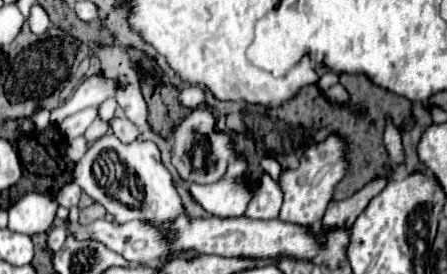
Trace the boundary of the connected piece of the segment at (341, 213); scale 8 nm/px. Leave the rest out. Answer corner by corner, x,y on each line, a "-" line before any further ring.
376,177
372,181
368,181
358,193
354,193
350,199
344,201
332,201
326,209
326,215
322,219
324,227
352,227
356,217
366,209
366,205
370,203
370,199
374,195
378,195
386,183
390,181
390,177

